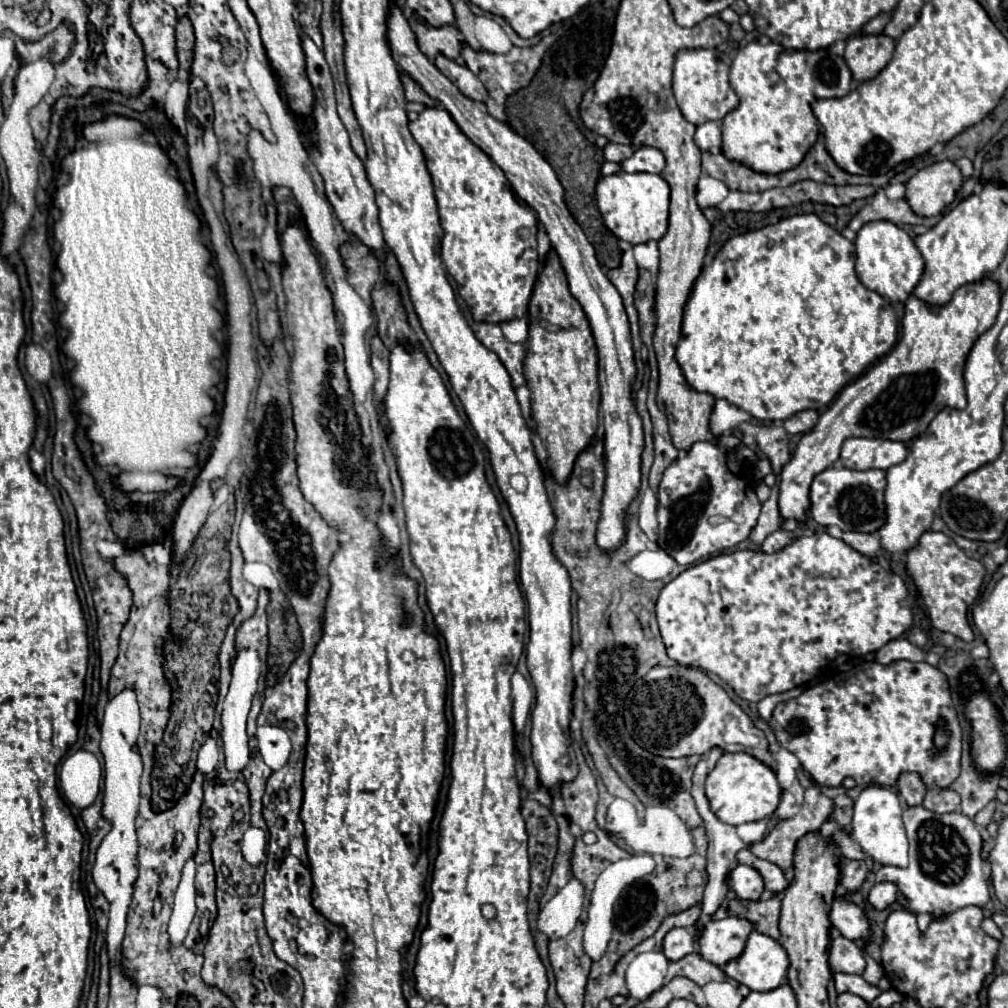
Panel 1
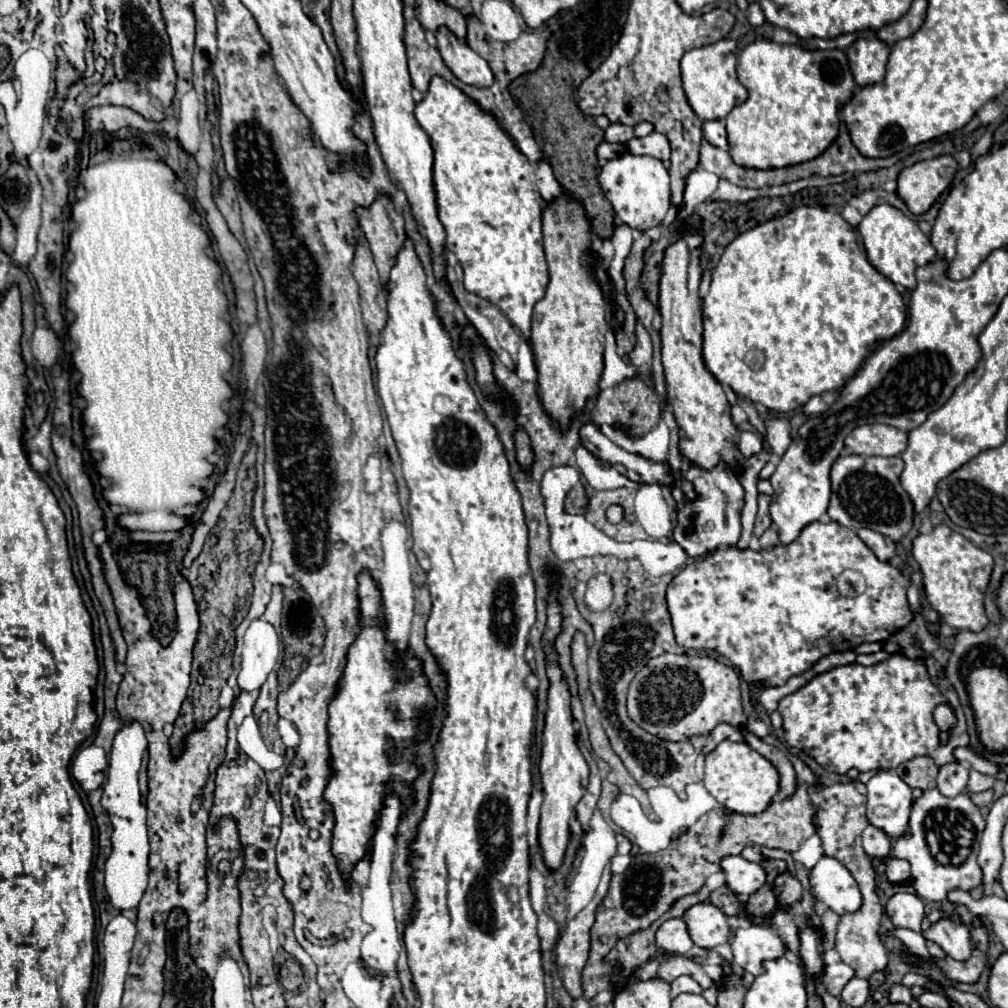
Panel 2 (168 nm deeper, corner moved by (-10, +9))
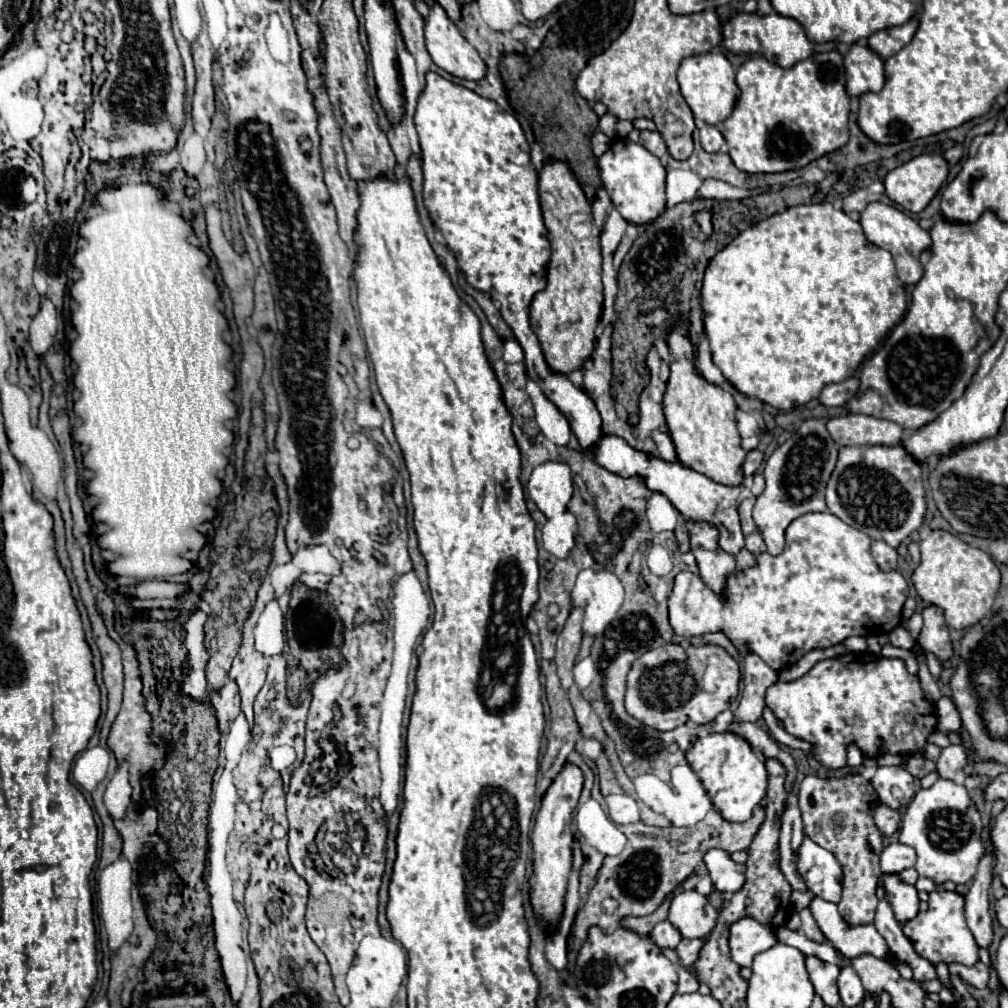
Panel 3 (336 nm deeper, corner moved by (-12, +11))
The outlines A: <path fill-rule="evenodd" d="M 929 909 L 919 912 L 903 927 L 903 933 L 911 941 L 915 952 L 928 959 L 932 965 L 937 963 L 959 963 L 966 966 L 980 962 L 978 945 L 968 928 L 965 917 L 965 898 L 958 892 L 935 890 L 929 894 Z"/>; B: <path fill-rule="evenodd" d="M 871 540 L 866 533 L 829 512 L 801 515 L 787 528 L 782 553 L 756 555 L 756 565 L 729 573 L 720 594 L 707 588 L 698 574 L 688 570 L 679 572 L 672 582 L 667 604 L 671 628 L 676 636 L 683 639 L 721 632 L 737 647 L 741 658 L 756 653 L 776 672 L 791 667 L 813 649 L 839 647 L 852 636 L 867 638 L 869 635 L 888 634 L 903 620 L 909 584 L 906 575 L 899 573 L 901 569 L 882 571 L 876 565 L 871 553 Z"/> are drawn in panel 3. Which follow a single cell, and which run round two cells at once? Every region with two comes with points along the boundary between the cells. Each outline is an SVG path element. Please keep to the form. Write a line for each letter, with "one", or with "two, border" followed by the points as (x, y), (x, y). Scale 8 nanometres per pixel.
A: one
B: one

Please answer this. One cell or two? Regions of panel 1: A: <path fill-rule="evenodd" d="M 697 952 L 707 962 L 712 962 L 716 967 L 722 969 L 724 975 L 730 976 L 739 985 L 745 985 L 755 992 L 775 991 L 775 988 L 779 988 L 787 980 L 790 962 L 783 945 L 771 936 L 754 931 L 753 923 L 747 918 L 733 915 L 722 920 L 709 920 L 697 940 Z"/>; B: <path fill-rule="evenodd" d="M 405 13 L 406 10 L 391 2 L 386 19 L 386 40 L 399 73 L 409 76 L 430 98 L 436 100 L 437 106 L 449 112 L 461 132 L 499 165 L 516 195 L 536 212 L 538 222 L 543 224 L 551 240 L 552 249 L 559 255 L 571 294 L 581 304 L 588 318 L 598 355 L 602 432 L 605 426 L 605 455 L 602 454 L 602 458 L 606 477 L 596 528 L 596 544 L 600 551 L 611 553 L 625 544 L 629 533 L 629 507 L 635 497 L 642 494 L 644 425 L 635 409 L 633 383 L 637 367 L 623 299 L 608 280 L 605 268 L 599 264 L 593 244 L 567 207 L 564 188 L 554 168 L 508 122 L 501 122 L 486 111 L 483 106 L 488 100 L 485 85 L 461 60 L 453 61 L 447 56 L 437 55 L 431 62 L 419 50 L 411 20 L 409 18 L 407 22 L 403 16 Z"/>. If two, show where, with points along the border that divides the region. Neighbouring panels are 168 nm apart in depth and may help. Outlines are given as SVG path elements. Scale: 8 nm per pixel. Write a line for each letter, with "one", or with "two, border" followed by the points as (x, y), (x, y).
A: two, border (753, 930), (746, 940), (742, 953), (721, 968)
B: two, border (434, 62), (434, 65), (464, 95), (483, 104)

